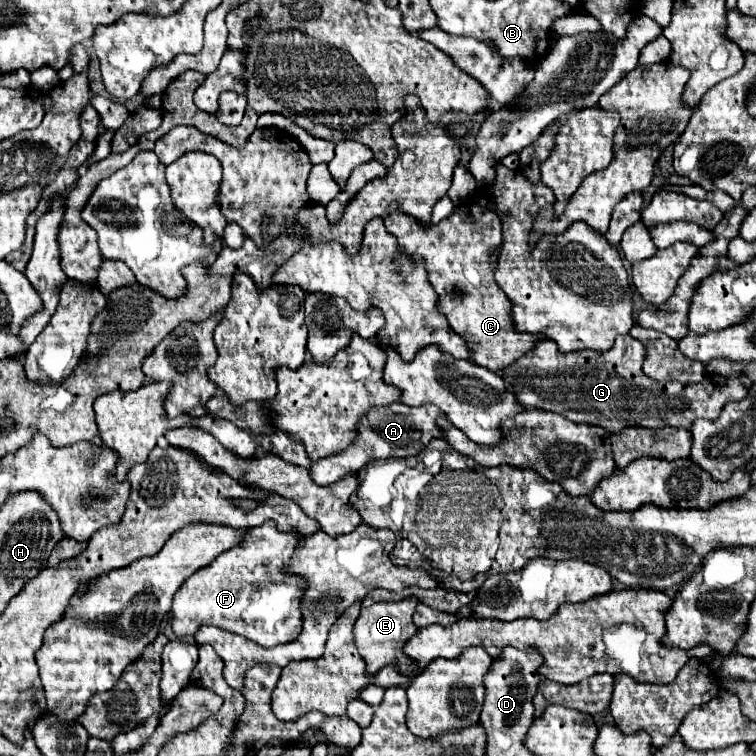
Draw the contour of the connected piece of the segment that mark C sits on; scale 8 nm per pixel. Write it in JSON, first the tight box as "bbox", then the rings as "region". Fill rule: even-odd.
{"bbox":[383,205,541,373],"region":[[[463,205],[457,207],[457,211],[447,219],[431,225],[431,229],[415,225],[415,219],[403,217],[403,213],[391,213],[391,217],[385,217],[383,221],[387,231],[397,237],[399,247],[405,253],[425,259],[429,281],[439,295],[439,309],[447,315],[451,329],[467,337],[467,345],[475,349],[475,357],[471,359],[477,365],[499,373],[541,341],[539,335],[521,333],[515,329],[511,317],[513,303],[493,277],[497,258],[489,253],[499,247],[503,239],[501,219],[495,211],[481,205]],[[471,257],[476,257],[473,265]],[[455,287],[463,289],[463,297],[455,297],[455,293],[451,293]]]}

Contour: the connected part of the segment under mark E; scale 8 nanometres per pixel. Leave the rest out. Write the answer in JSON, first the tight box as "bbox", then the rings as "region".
{"bbox":[353,597,419,679],"region":[[[407,597],[407,599],[395,601],[395,603],[375,603],[367,609],[361,609],[361,615],[355,623],[353,635],[355,635],[355,645],[359,649],[359,655],[367,663],[367,677],[369,679],[373,679],[387,665],[397,667],[397,671],[405,677],[413,679],[417,675],[417,663],[411,657],[407,657],[403,651],[407,641],[419,631],[419,627],[415,627],[411,621],[417,603],[419,603],[417,597]]]}

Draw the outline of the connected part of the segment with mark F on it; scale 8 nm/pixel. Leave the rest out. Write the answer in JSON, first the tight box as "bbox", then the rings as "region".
{"bbox":[171,521,307,649],"region":[[[275,521],[247,531],[237,547],[221,553],[211,565],[193,573],[179,593],[175,593],[171,607],[175,635],[193,637],[199,625],[215,625],[267,649],[295,641],[303,631],[301,599],[307,583],[301,575],[283,575],[281,571],[301,543],[303,535],[295,531],[281,533]]]}

